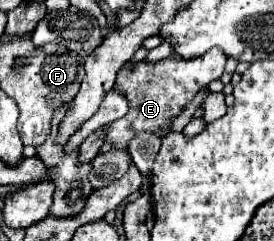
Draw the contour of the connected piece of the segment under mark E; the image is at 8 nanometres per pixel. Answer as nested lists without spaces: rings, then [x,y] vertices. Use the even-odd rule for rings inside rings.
[[[209,50],[203,58],[191,58],[187,62],[179,58],[165,58],[157,64],[139,62],[135,66],[125,66],[119,72],[115,82],[115,90],[119,90],[129,100],[129,112],[121,120],[107,126],[107,140],[115,148],[127,148],[129,140],[137,132],[153,132],[163,136],[171,132],[171,122],[183,112],[183,108],[191,102],[191,98],[205,88],[209,82],[219,80],[225,72],[225,54],[221,50]]]

